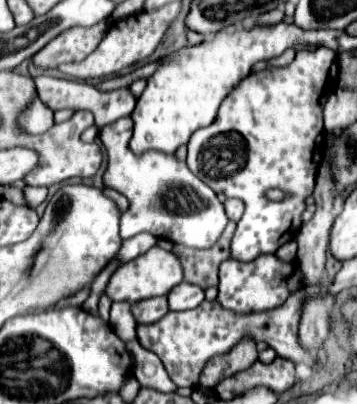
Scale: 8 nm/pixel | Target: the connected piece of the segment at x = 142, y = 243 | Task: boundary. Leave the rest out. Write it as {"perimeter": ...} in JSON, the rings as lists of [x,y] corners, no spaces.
{"perimeter":[[[140,233],[140,235],[124,241],[116,257],[118,257],[122,263],[126,263],[126,261],[130,261],[130,259],[146,253],[146,251],[148,251],[150,247],[154,247],[154,245],[156,245],[156,237],[154,237],[154,235],[150,235],[150,233]]]}

